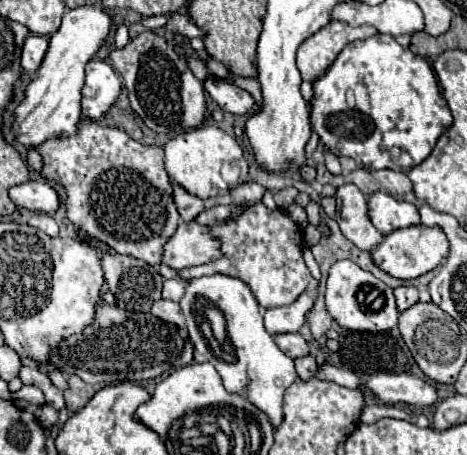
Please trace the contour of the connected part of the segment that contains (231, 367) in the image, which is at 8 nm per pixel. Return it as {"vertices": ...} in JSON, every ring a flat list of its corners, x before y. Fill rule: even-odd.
{"vertices":[[206,275,186,285,186,295,180,299,180,307,186,317,190,339,196,343,196,351,202,353,216,367,216,371,224,381,226,391,246,397,254,407,264,411,272,427,278,429,278,425,284,419,282,415,284,391,298,379,298,375,294,369,294,361,278,349,272,335,266,331,260,305,252,295,250,287,236,277],[210,307,222,311,226,319,226,337,230,341,226,343,216,341,206,317,206,311]]}

